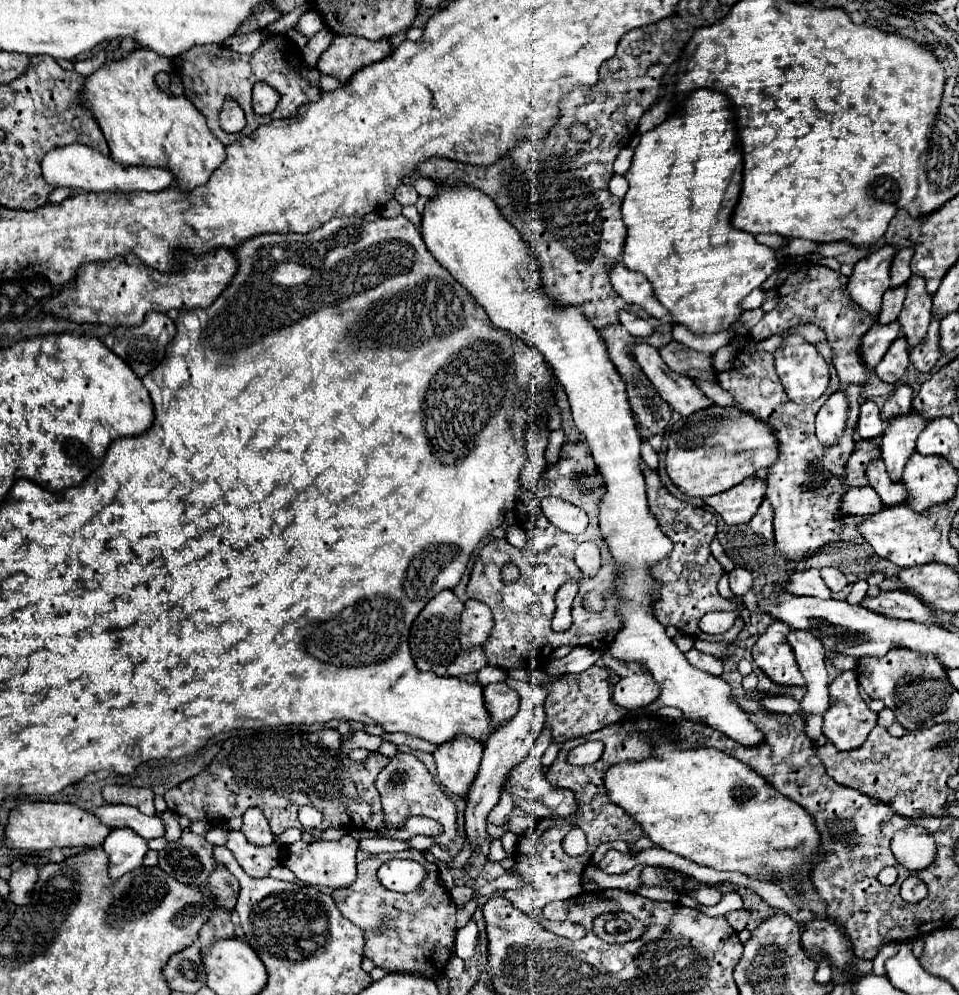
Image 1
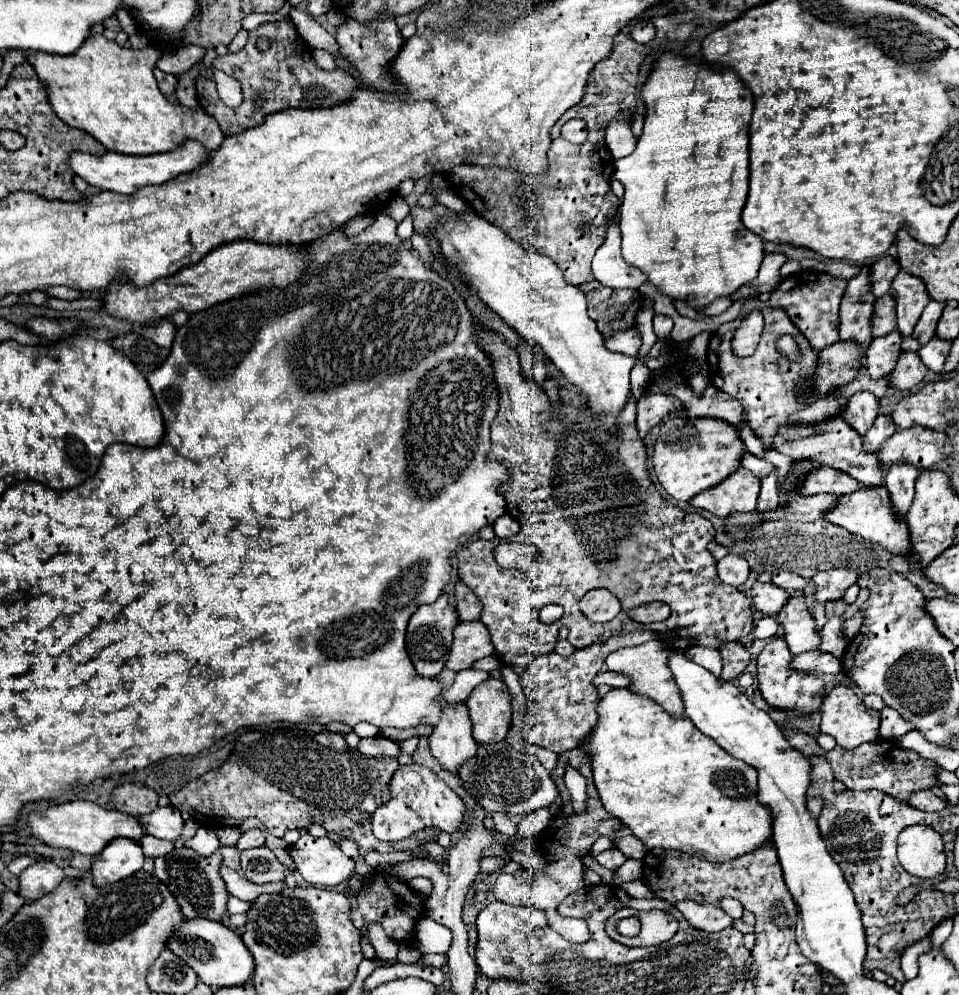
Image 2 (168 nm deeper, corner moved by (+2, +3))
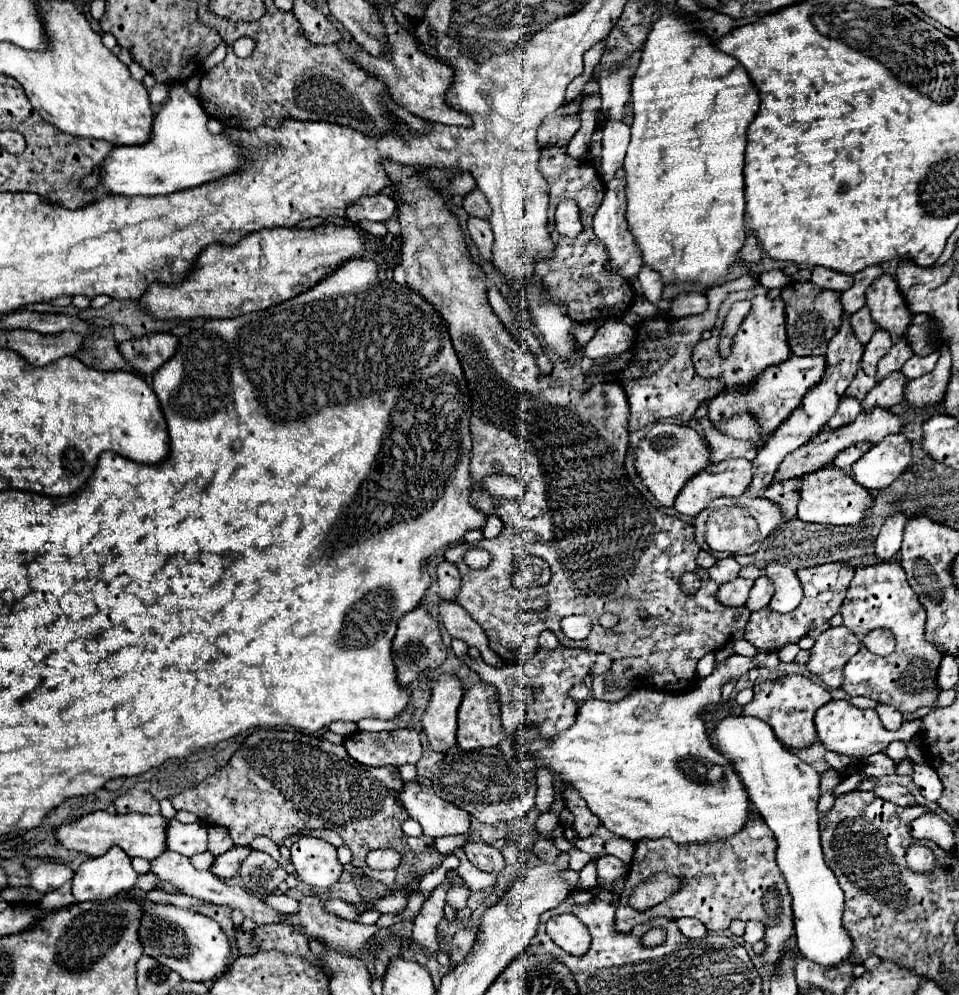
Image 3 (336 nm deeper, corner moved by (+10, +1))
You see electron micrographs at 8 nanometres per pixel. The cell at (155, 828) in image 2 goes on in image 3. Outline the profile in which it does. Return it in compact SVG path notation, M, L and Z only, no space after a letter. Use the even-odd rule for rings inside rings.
M175 818L167 820L165 844L167 850L175 850L183 856L193 856L207 850L207 828L201 822L181 824Z

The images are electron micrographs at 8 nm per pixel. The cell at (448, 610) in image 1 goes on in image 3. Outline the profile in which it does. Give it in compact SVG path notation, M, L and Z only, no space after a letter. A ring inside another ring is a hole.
M421 604L419 608L407 612L399 620L399 628L397 628L397 634L395 634L395 640L393 640L393 652L395 652L397 678L399 678L399 684L403 684L403 686L415 682L419 678L419 672L435 670L445 662L447 646L441 638L437 620L433 618L433 614L429 612L429 608L425 604Z

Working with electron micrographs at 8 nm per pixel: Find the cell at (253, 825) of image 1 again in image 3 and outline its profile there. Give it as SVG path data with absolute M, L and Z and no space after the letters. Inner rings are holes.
M233 846L233 848L227 850L225 854L217 856L211 872L213 872L217 878L223 878L223 880L235 876L237 870L239 870L241 860L245 860L245 858L249 856L249 852L251 852L249 846Z

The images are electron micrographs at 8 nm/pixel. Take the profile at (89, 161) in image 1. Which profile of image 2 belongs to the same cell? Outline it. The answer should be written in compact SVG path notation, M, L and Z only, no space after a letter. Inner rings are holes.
M185 140L181 144L181 148L175 148L171 152L163 152L163 154L149 154L149 156L129 156L129 154L119 154L119 152L107 152L103 156L91 156L91 154L83 154L83 152L73 152L71 154L71 168L77 176L81 176L83 180L87 180L91 186L99 188L99 190L111 190L111 192L119 192L119 194L133 194L143 186L149 184L163 184L169 182L173 178L177 178L179 174L187 174L197 170L201 164L205 164L209 160L209 152L205 150L205 146L201 146L201 142L197 140Z

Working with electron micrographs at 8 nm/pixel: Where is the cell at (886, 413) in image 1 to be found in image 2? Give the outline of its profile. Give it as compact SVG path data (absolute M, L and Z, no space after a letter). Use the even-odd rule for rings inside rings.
M879 416L873 426L867 430L867 434L863 436L865 438L865 448L867 450L877 450L891 434L895 432L895 424L889 416Z

